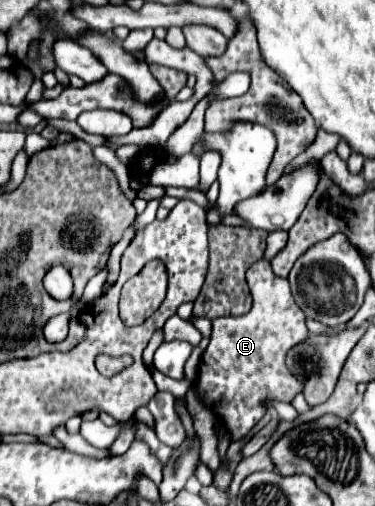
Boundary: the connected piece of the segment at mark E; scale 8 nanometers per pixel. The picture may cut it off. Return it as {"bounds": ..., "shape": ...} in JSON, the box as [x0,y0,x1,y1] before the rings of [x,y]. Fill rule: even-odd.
{"bounds":[196,259,308,441],"shape":[[[266,259],[256,261],[246,279],[252,291],[252,309],[236,317],[212,319],[210,345],[198,367],[196,393],[202,403],[222,421],[232,441],[244,437],[266,413],[264,399],[290,401],[302,391],[302,383],[286,369],[286,351],[308,337],[306,317],[296,305],[288,279],[272,273]]]}

